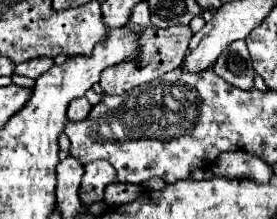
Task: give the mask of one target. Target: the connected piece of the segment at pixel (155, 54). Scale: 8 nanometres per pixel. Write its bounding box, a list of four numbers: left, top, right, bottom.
[100,26,192,94]

